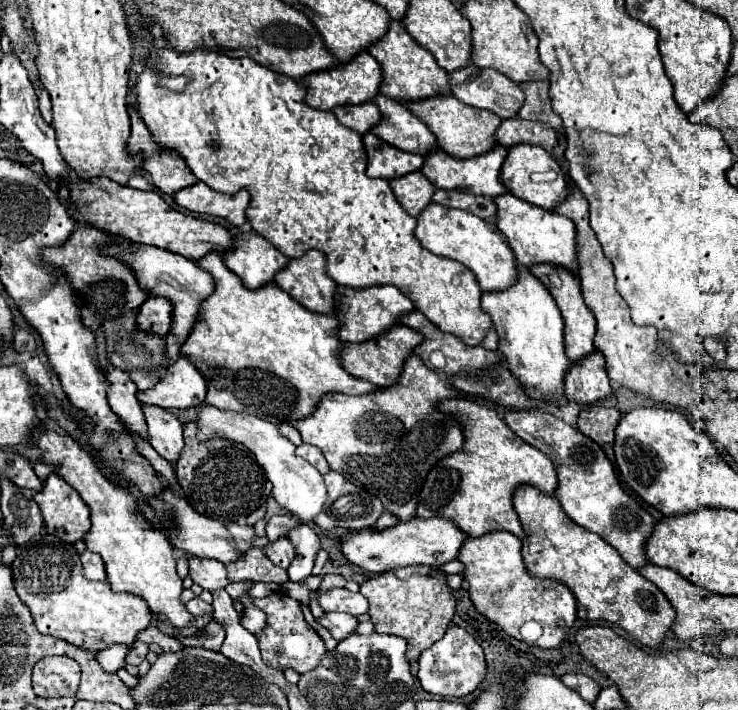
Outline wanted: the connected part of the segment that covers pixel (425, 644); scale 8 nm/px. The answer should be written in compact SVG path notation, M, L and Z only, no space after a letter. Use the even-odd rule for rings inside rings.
M424 565L394 569L380 577L368 579L360 585L360 593L370 603L368 615L370 621L374 623L374 631L382 635L398 635L408 641L408 651L406 651L408 663L418 661L424 649L428 649L432 643L442 639L454 617L456 601L450 595L444 573Z

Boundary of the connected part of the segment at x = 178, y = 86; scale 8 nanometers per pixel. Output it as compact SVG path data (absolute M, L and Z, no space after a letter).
M166 75L166 77L162 77L162 79L158 81L158 85L160 85L160 87L166 87L166 89L172 89L172 91L178 91L178 93L180 93L180 91L184 91L184 89L186 89L188 79L186 79L186 77L182 77L182 75L180 75L180 77L168 77L168 75Z

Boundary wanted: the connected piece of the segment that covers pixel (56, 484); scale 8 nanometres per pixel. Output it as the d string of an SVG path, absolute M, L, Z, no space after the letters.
M56 473L48 475L44 489L34 495L40 513L46 523L46 531L64 539L66 543L76 543L90 529L90 509L84 505L80 495Z

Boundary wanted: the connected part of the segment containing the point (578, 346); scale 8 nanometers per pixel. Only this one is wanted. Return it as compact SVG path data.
M532 265L530 271L534 277L538 277L546 287L548 291L552 293L554 301L558 303L560 311L562 311L562 319L564 319L564 351L568 355L570 361L578 361L586 355L590 355L594 351L594 333L596 333L596 321L594 321L594 313L588 309L588 305L584 303L582 299L582 293L580 293L580 281L576 275L572 275L572 271L566 271L564 267L556 267L556 271L560 273L560 279L562 279L562 285L560 287L554 287L548 279L550 271L554 269L554 265Z

